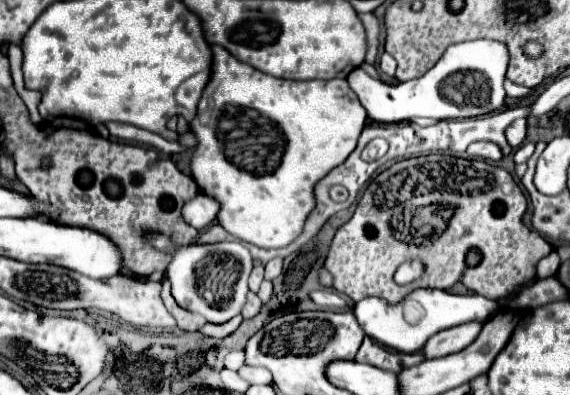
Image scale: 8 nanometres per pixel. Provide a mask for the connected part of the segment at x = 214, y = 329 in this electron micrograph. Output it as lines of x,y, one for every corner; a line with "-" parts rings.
234,316
232,320
224,322
224,324
204,324
204,326
200,328
200,332
202,332
204,336
210,336
210,338
224,338
224,336
232,334
232,332
240,326
242,320
244,320
242,316

